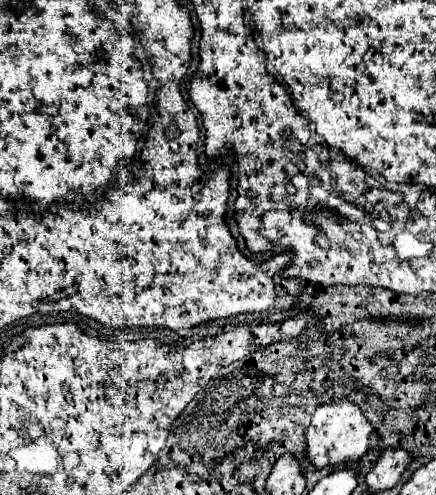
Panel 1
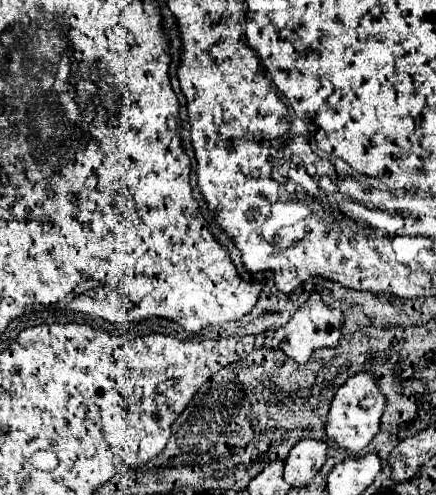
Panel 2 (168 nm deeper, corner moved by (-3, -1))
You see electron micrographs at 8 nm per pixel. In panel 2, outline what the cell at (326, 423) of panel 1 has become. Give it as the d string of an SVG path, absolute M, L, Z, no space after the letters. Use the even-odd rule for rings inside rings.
M369 371L357 373L353 377L349 377L335 393L335 399L331 403L331 411L329 411L329 421L327 421L327 437L333 439L337 443L337 447L341 449L349 449L353 453L365 449L371 439L379 433L379 425L381 425L381 415L385 411L385 395L381 393L379 385L377 385L377 377Z

